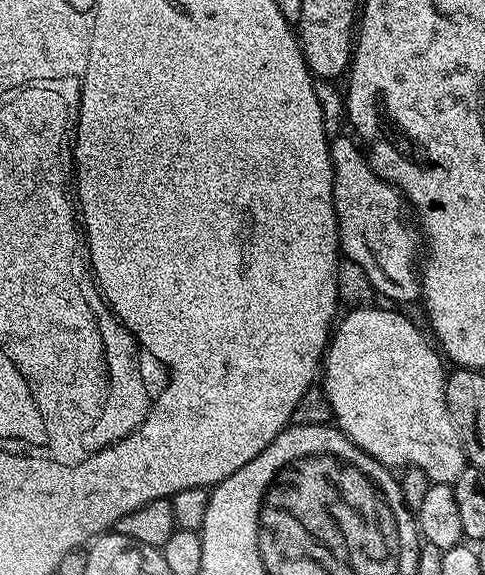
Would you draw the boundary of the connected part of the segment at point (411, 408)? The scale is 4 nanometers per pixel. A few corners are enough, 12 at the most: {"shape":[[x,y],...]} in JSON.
{"shape":[[347,310],[320,386],[391,469],[467,467],[435,344],[398,311]]}

